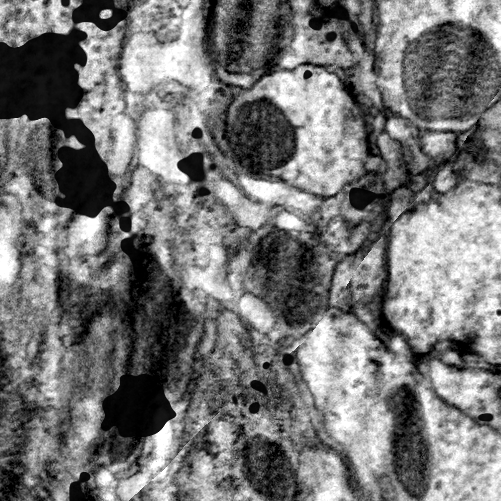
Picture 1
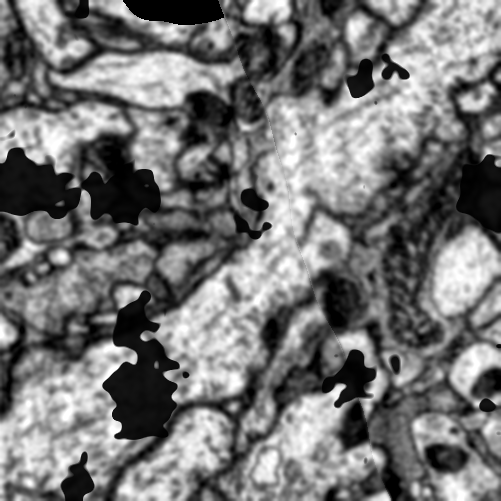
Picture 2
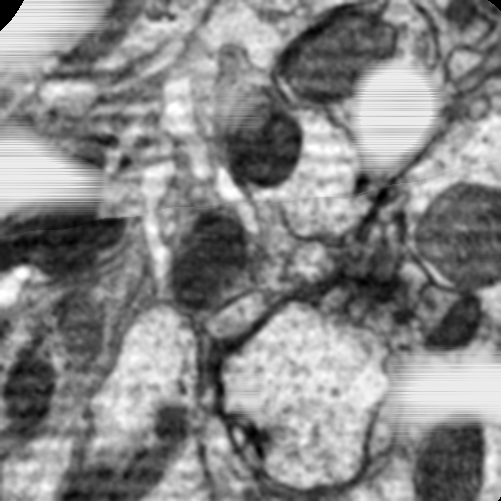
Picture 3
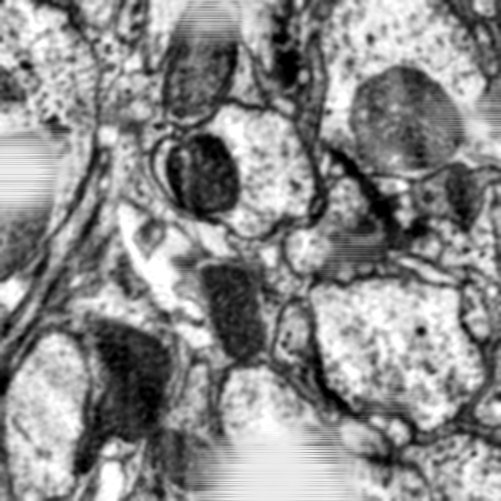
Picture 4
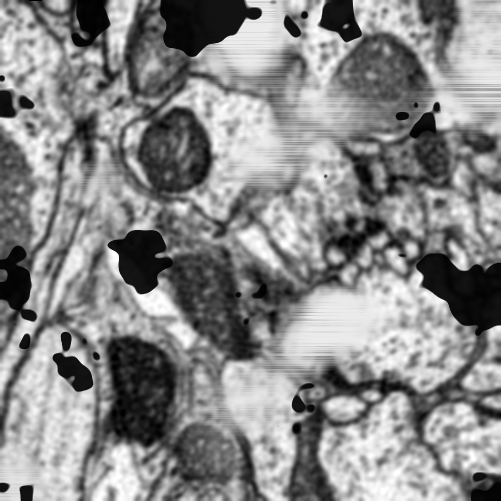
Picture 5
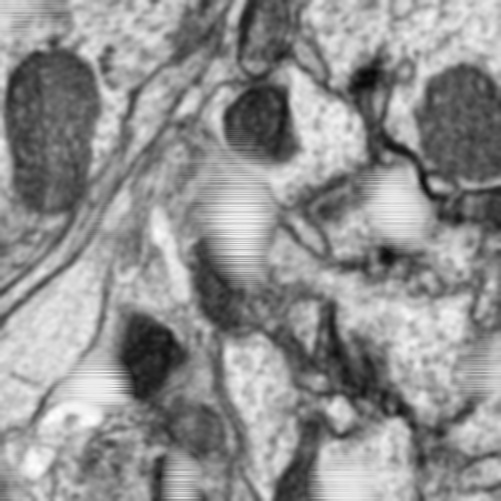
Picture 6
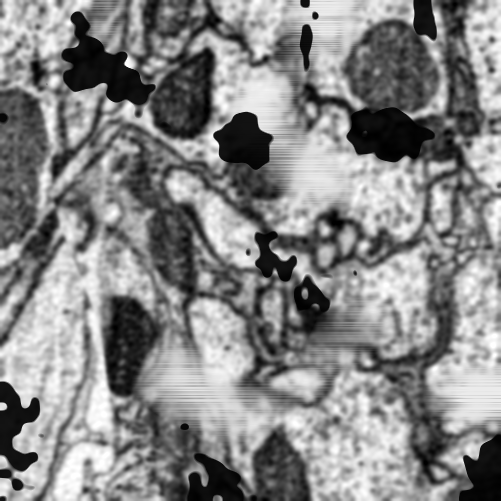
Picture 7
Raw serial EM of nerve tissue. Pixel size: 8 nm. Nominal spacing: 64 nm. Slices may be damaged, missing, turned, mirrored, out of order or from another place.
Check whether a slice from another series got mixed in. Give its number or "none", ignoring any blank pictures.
2

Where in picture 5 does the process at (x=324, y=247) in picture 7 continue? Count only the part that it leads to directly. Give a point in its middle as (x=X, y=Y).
(x=348, y=277)

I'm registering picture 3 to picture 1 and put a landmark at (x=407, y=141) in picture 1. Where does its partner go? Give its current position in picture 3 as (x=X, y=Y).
(x=391, y=252)

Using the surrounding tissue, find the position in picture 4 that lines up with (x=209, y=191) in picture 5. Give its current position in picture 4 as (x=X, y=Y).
(x=234, y=215)

